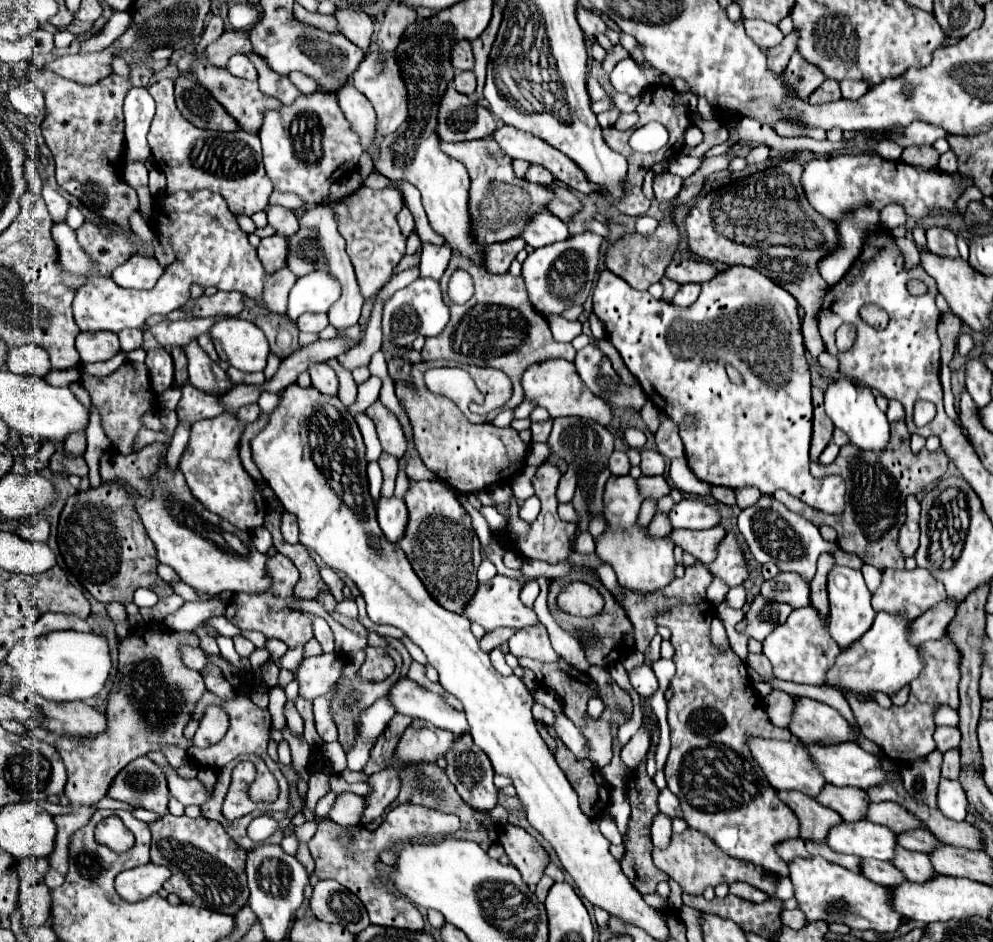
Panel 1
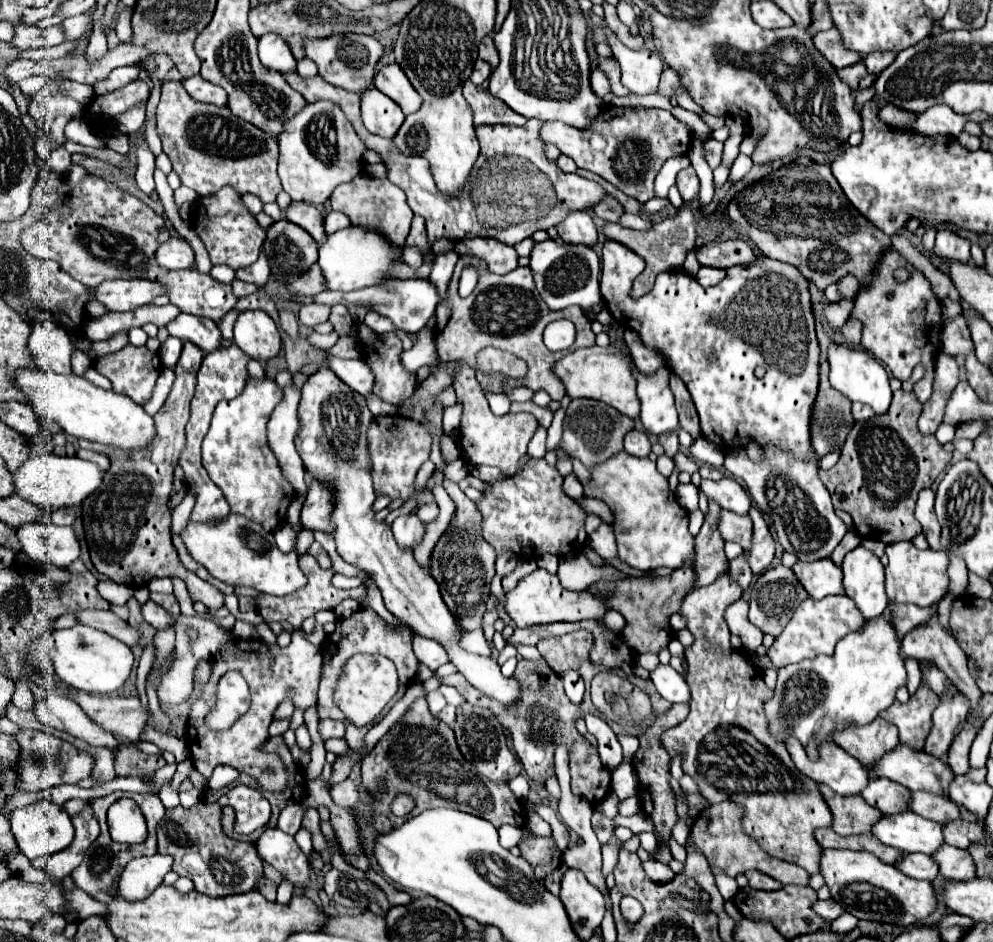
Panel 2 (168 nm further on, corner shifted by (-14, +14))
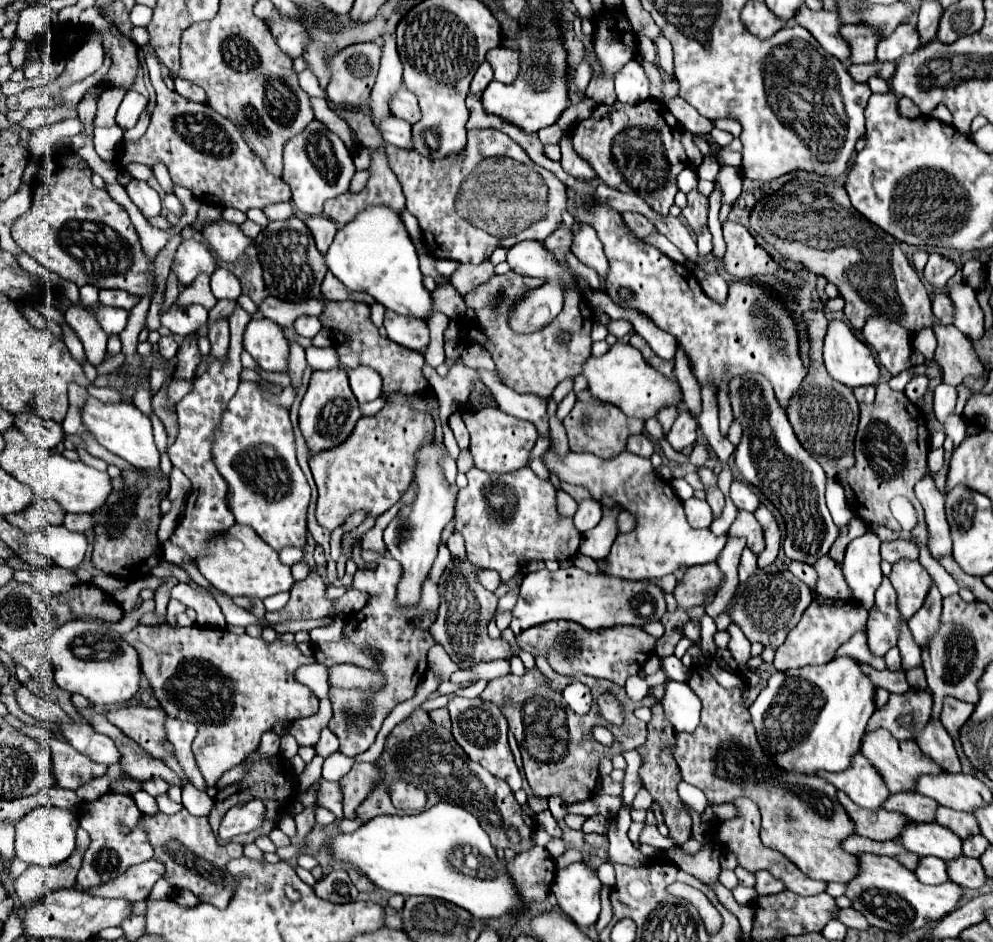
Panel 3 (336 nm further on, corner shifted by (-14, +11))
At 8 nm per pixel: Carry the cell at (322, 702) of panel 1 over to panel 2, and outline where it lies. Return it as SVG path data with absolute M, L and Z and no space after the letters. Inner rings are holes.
M326 718L320 722L320 734L324 740L328 738L344 738L344 732L346 732L346 724L342 720L332 720L332 718Z

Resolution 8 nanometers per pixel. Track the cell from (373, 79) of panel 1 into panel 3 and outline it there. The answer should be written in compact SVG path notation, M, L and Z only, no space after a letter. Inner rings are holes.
M406 87L400 89L400 93L396 93L396 97L392 99L392 113L398 117L398 119L404 119L408 123L416 123L420 121L422 117L422 111L420 111L420 105L416 101L416 95L410 93Z

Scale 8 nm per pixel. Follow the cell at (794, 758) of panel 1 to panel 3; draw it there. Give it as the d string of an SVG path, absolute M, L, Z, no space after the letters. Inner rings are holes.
M858 753L852 759L852 769L840 773L818 773L826 781L830 781L836 789L844 791L856 805L866 809L880 809L884 801L890 797L890 791L878 773L878 769Z

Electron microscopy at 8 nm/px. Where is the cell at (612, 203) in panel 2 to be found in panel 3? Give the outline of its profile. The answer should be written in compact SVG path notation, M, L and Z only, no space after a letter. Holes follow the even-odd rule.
M624 213L624 223L632 229L632 233L640 239L656 233L656 227L644 217L644 215L638 215L638 213Z

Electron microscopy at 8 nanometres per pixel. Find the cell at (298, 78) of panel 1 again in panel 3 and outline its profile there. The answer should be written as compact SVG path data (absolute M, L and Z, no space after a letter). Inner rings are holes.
M304 69L304 71L298 75L298 79L300 79L300 87L302 87L310 97L326 97L326 91L320 89L318 79L316 79L316 75L314 75L310 69Z

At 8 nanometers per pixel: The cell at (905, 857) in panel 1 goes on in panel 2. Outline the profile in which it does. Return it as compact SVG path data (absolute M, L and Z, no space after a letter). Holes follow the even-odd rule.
M944 844L932 854L932 858L940 866L940 874L948 880L968 880L976 876L972 858L966 850Z

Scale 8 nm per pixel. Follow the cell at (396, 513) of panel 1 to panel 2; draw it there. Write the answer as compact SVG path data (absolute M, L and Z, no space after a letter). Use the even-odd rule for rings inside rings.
M410 513L408 516L398 516L392 522L392 532L394 532L394 538L400 546L406 546L412 550L412 546L424 534L424 524L417 514Z

